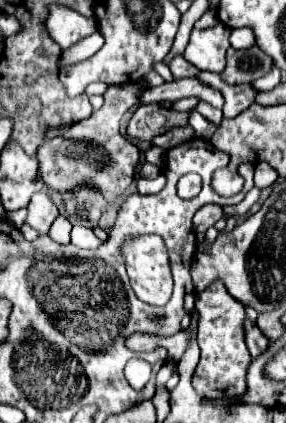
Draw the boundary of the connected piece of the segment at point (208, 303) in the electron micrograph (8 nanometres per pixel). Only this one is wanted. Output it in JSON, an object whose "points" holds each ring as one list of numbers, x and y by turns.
{"points":[[214,280,210,288,196,294,196,310,200,314,198,320,198,346,200,346,200,362,194,370,192,386,200,398,222,400,242,396,246,392,246,368,250,364,250,352,244,344,242,320,246,318,244,306,234,300,220,280]]}

